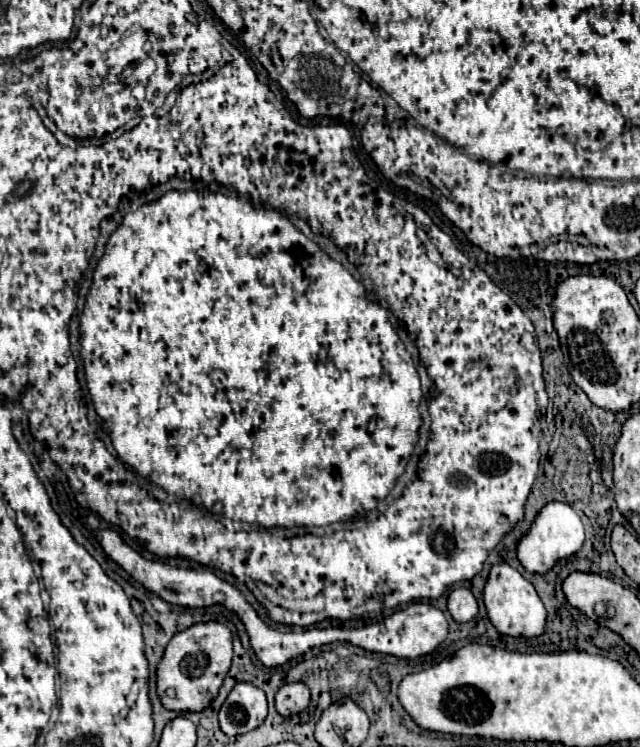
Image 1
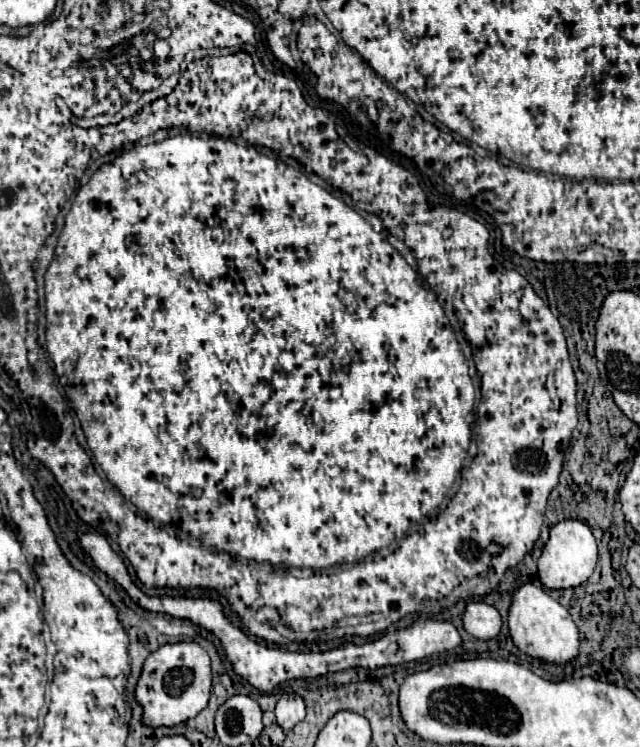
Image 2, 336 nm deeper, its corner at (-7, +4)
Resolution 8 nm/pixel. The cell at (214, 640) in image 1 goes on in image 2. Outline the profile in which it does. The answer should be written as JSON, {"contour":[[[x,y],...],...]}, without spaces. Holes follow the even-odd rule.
{"contour":[[[197,641],[161,645],[145,659],[135,691],[135,697],[143,707],[143,721],[153,727],[171,727],[197,717],[209,703],[211,677],[211,659]]]}

